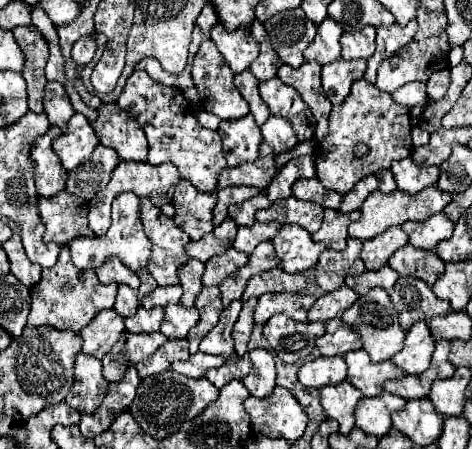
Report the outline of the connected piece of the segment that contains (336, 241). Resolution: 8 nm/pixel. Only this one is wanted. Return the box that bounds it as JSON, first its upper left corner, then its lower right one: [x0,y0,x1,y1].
[313,209,359,251]

